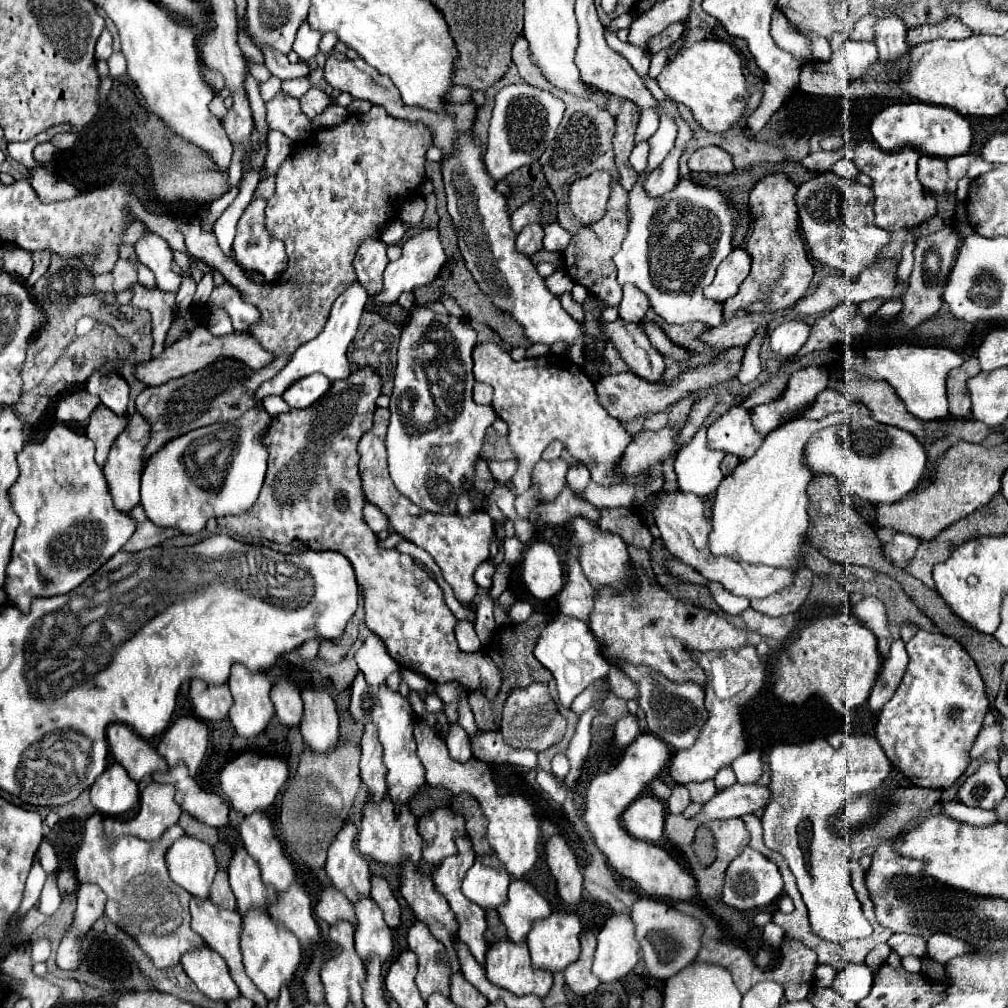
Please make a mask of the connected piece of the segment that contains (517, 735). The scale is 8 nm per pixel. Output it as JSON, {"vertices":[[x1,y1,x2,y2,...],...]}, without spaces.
{"vertices":[[533,683,529,687,513,687,511,689,511,693,507,695,507,701,503,705,501,735,509,747,531,749,535,753,541,753,563,739,565,719,557,711,545,683]]}

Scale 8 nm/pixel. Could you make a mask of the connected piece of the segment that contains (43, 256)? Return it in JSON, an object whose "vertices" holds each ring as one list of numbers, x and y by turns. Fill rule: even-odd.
{"vertices":[[39,251,39,253,33,253,33,273,29,275,29,279,27,279,27,285,31,287,47,269,49,269,49,259,51,259,51,253,47,253,47,251]]}

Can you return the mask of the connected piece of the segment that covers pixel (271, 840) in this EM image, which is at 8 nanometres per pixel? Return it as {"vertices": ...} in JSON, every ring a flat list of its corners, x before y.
{"vertices":[[253,813,245,817,239,827,239,835,247,853,257,861,263,883,273,887,277,893,285,893,289,885,295,883,295,871,273,833,269,817,265,813]]}

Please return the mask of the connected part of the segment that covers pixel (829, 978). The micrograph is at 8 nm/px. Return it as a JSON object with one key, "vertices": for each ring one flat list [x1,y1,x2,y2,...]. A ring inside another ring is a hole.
{"vertices":[[817,965,815,967,815,985,817,987,831,987,835,979,835,969,831,965]]}

